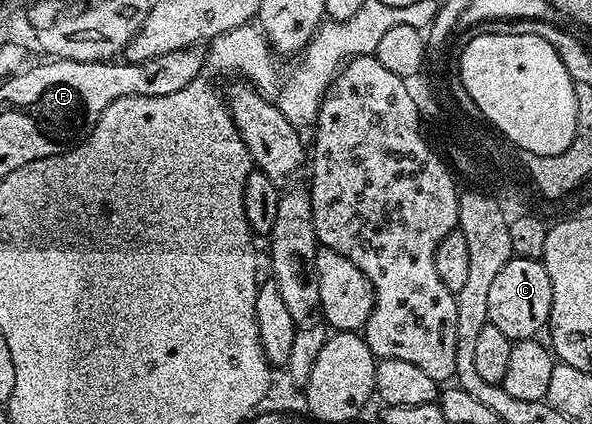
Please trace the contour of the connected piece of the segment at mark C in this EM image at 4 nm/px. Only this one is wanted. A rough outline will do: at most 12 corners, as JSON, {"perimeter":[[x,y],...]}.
{"perimeter":[[512,257],[489,288],[490,325],[512,340],[551,321],[542,261]]}

